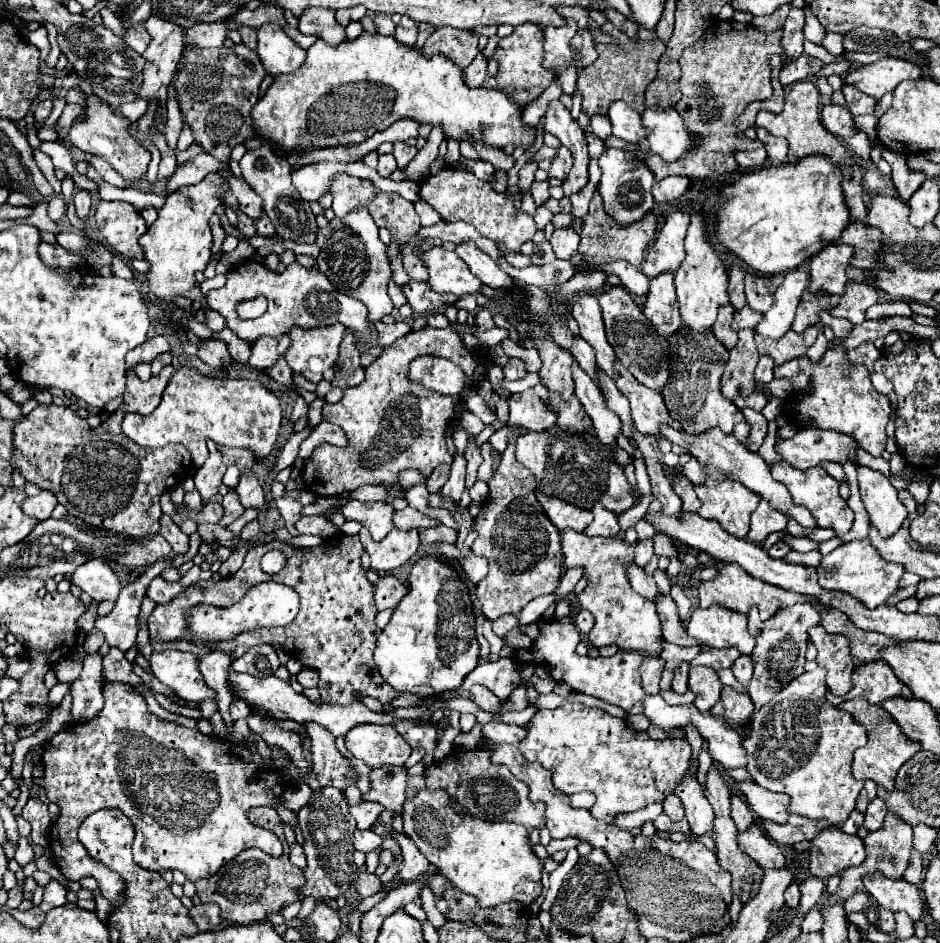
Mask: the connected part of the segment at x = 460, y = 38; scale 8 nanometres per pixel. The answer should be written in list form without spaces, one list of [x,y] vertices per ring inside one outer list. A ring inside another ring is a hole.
[[[438,27],[422,47],[426,55],[430,53],[446,53],[458,67],[466,69],[472,59],[480,53],[478,49],[478,35],[472,31],[462,31],[454,27]]]

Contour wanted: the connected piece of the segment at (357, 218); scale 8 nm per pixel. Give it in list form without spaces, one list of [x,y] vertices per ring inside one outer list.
[[[352,209],[346,217],[332,219],[324,229],[318,229],[316,245],[320,247],[320,255],[316,259],[318,269],[338,291],[362,301],[368,307],[368,319],[372,323],[392,313],[392,301],[388,297],[392,269],[386,245],[378,237],[378,225],[374,225],[368,209]]]

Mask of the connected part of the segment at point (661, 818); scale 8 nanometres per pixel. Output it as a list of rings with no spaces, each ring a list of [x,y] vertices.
[[[660,813],[660,815],[654,819],[654,825],[656,825],[656,829],[666,831],[666,833],[672,833],[672,831],[682,831],[682,833],[691,832],[686,818],[683,818],[682,821],[674,822],[670,821],[670,817],[668,817],[666,813]]]

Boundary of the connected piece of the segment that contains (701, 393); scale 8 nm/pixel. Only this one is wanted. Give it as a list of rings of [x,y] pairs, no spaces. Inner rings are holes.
[[[682,325],[674,335],[668,337],[670,343],[670,377],[662,389],[662,397],[670,415],[682,425],[684,431],[698,433],[712,427],[720,427],[724,433],[732,433],[732,427],[744,421],[742,411],[722,395],[720,379],[730,357],[728,349],[718,343],[712,331],[694,331]]]

